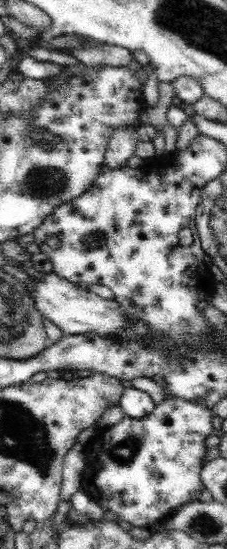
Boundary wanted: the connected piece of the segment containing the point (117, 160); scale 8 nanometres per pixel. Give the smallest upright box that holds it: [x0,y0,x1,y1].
[104,125,140,167]

